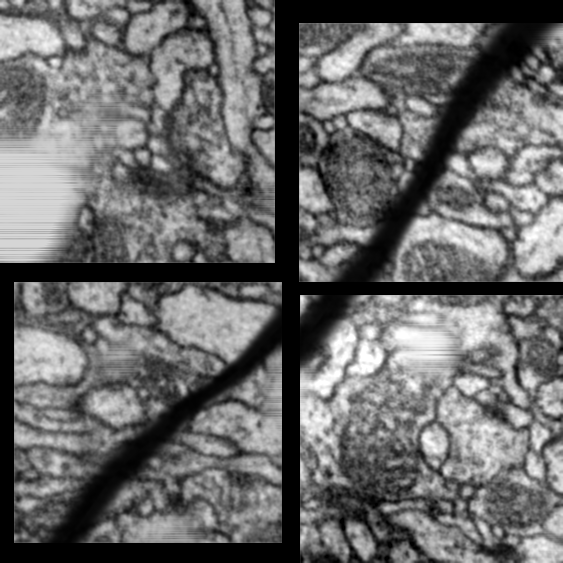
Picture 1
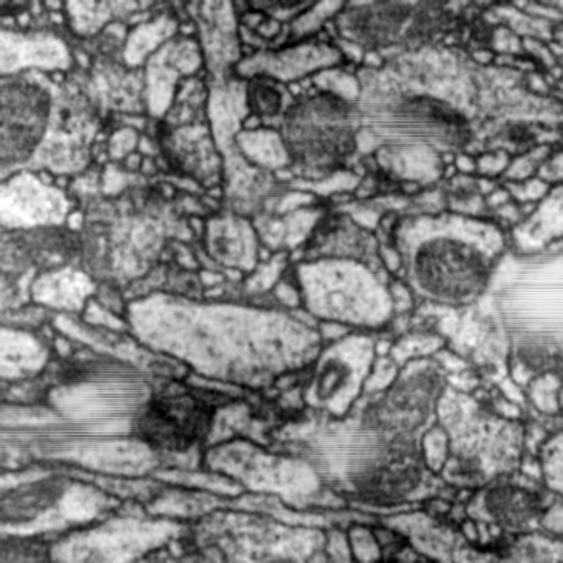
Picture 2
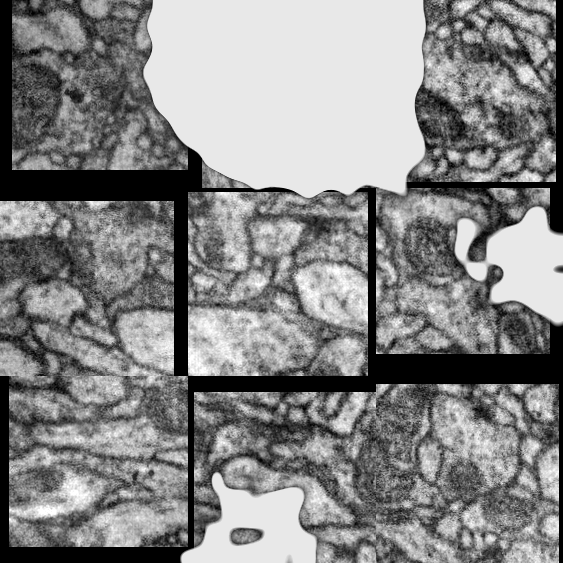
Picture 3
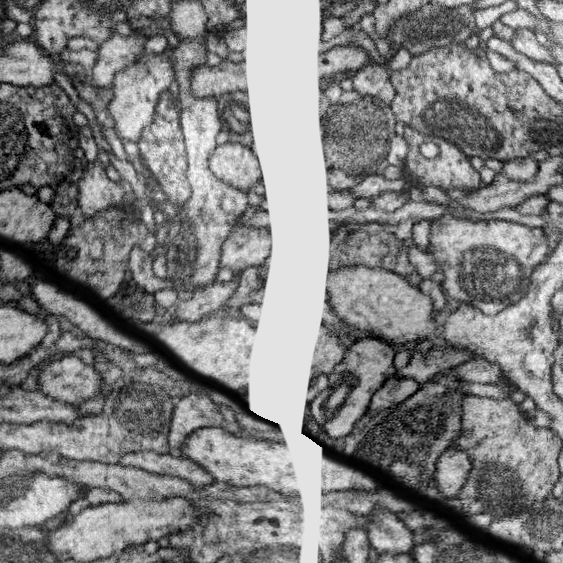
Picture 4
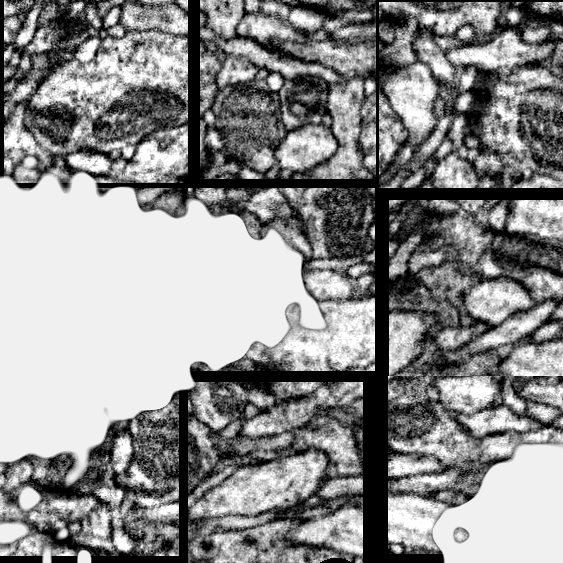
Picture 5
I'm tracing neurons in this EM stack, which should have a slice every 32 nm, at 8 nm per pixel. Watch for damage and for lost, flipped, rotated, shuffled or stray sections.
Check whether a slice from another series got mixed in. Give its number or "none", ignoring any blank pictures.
none

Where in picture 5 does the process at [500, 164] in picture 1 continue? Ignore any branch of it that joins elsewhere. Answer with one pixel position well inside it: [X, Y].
[98, 164]

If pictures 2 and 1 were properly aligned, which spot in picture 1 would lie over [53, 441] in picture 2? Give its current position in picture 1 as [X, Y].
[99, 447]

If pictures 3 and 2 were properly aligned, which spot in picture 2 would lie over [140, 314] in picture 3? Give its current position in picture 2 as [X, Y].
[154, 301]

